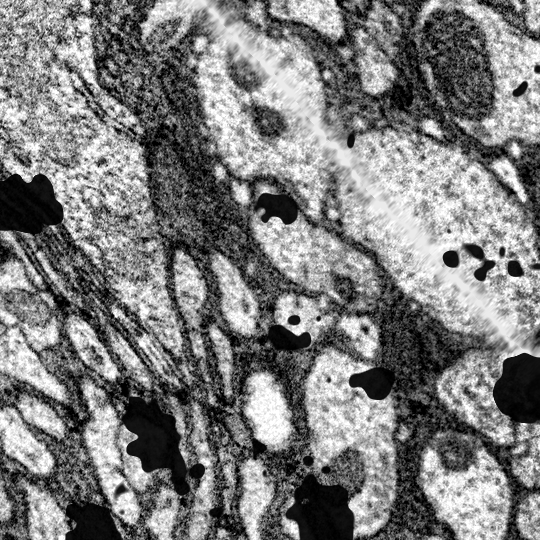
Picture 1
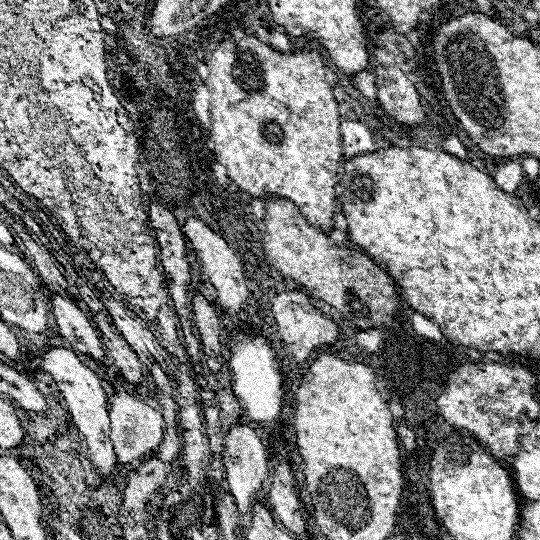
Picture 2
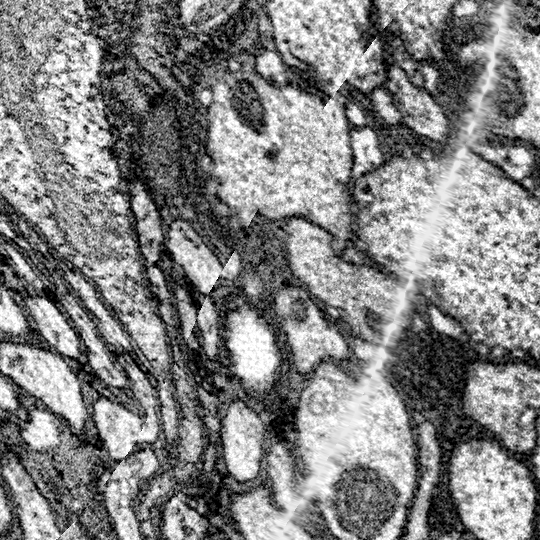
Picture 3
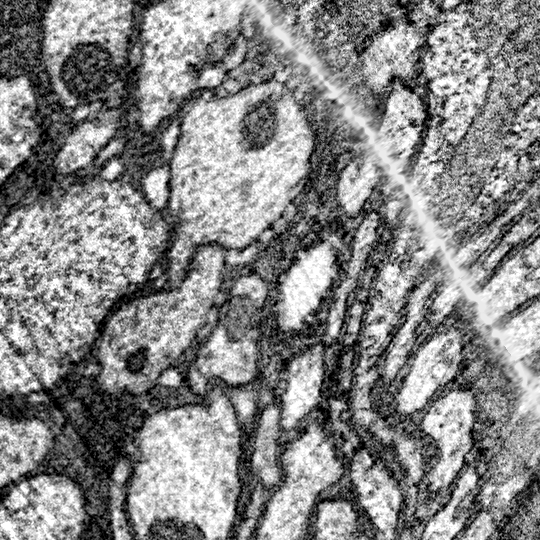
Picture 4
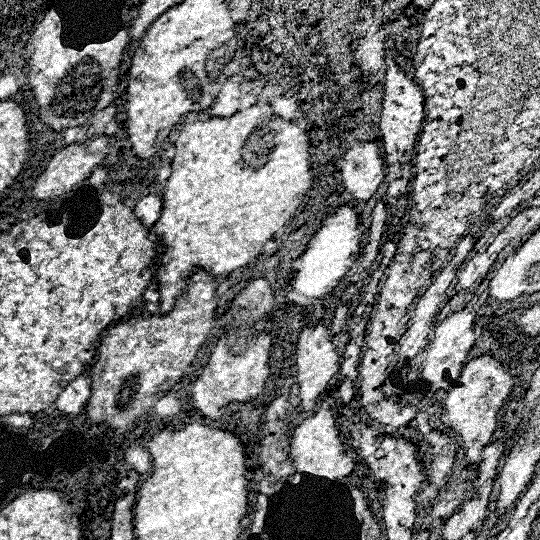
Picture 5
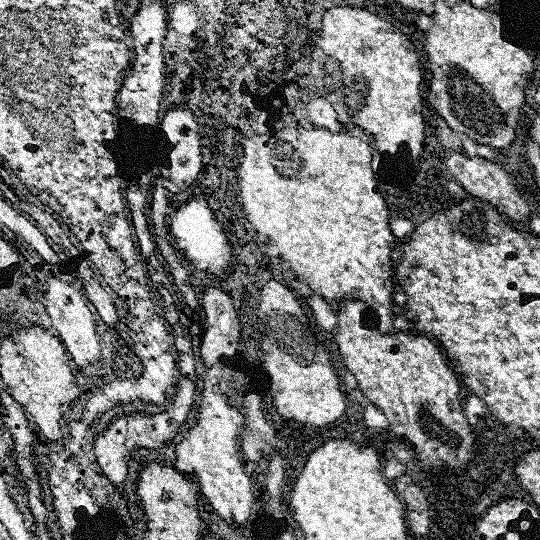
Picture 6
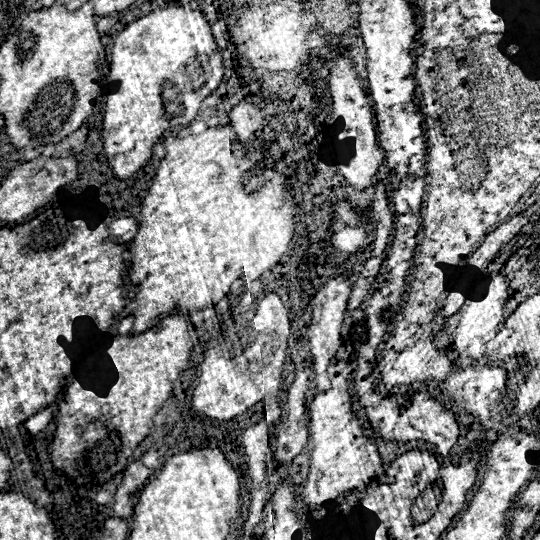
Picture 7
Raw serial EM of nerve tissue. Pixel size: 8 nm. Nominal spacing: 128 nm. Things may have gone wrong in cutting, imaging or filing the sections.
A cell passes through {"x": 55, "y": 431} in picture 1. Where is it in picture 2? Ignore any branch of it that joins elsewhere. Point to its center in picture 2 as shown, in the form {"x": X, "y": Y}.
{"x": 7, "y": 380}

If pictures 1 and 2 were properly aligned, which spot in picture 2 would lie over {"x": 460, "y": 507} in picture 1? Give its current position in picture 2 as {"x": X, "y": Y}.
{"x": 456, "y": 503}

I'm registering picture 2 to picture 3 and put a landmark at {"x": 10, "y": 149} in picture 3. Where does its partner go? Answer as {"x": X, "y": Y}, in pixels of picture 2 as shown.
{"x": 20, "y": 131}

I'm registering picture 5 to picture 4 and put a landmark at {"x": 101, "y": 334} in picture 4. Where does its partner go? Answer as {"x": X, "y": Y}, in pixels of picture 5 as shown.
{"x": 104, "y": 340}

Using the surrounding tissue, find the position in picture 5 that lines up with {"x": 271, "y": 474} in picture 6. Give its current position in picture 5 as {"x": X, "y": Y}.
{"x": 268, "y": 474}

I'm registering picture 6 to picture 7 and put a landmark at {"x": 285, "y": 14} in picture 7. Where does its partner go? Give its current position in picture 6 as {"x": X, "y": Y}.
{"x": 256, "y": 0}

